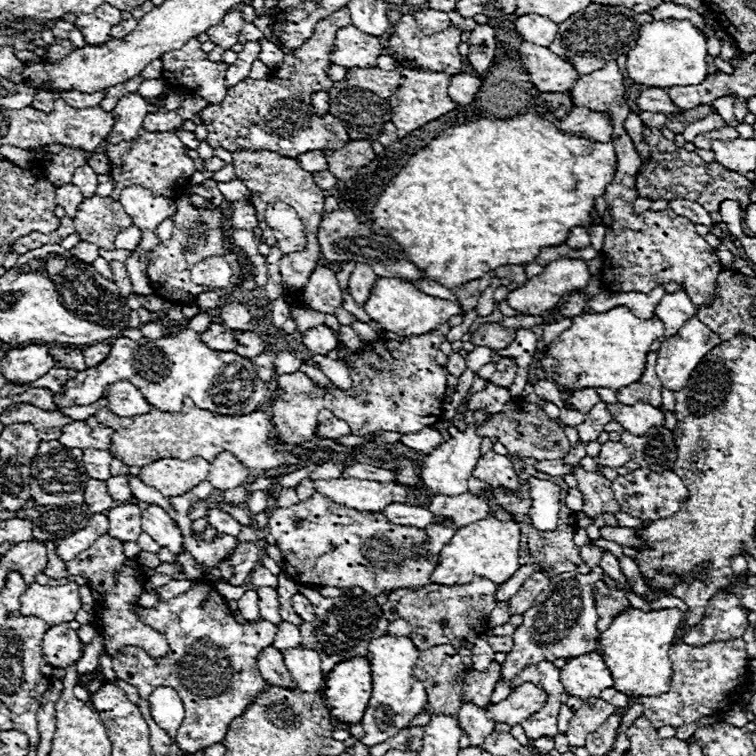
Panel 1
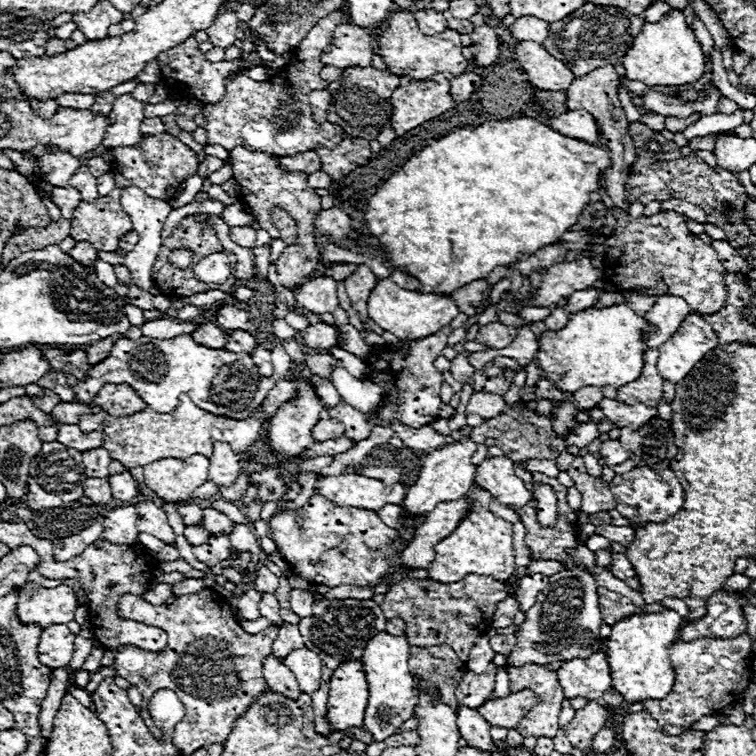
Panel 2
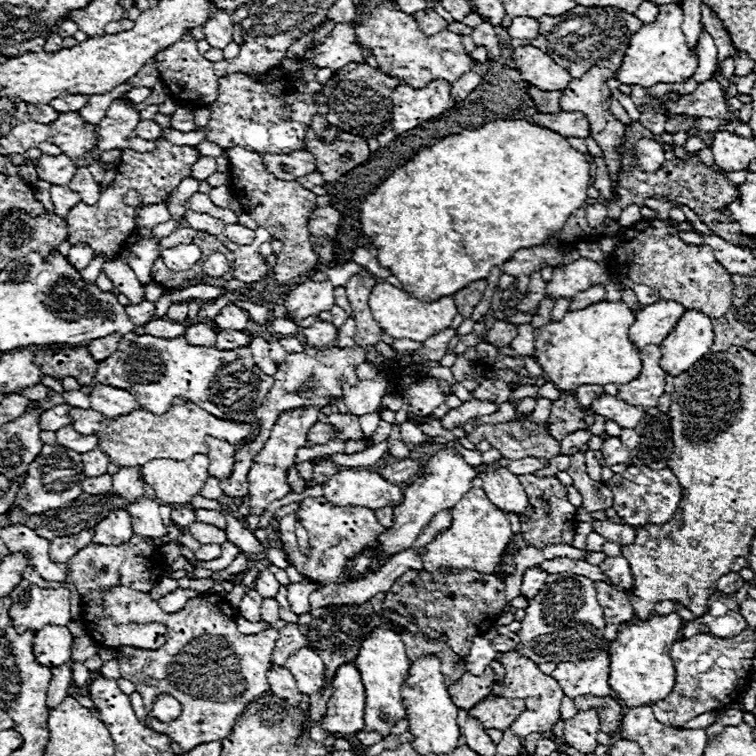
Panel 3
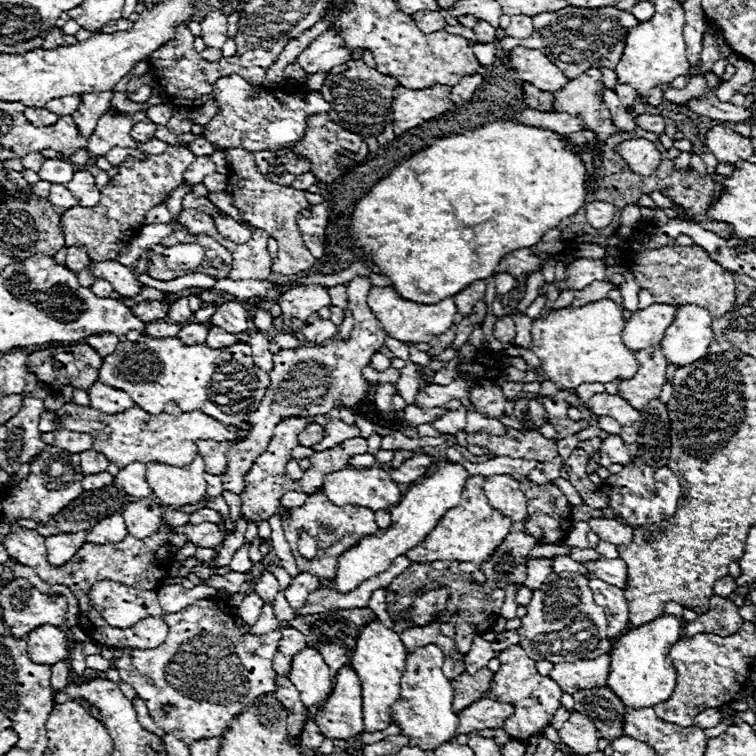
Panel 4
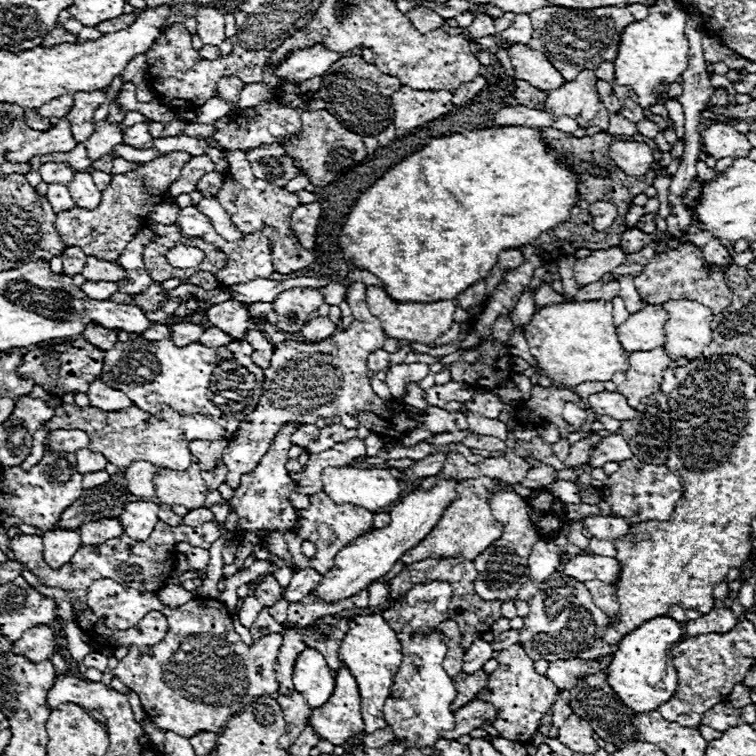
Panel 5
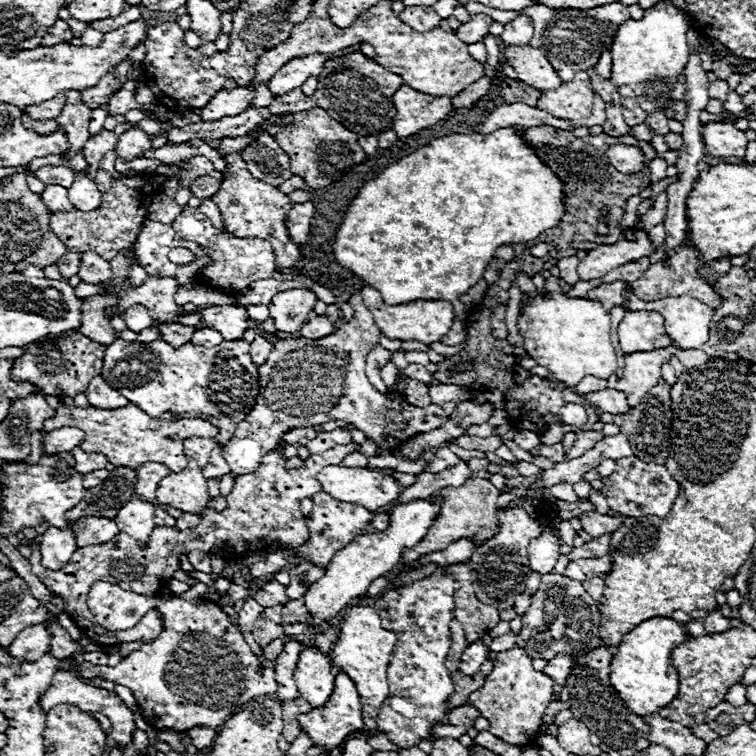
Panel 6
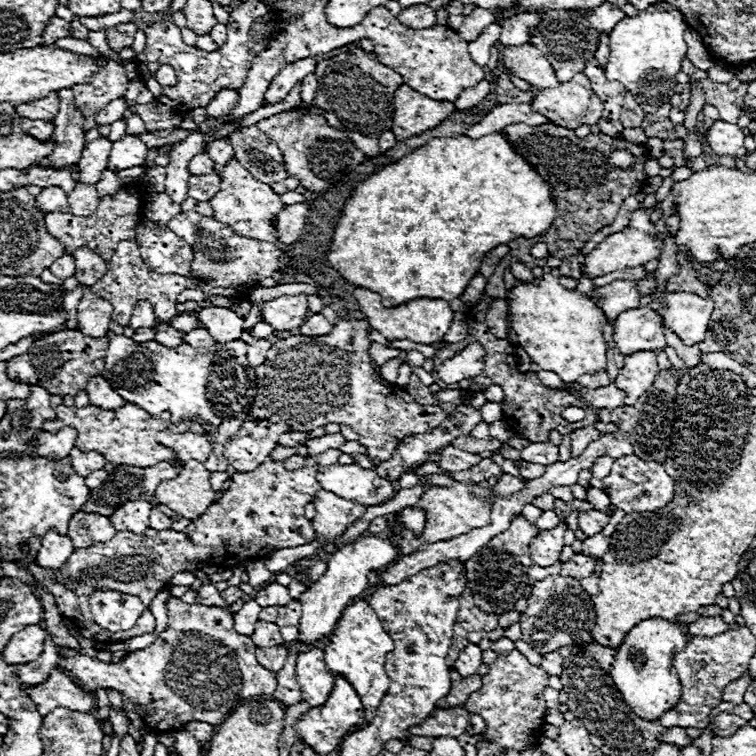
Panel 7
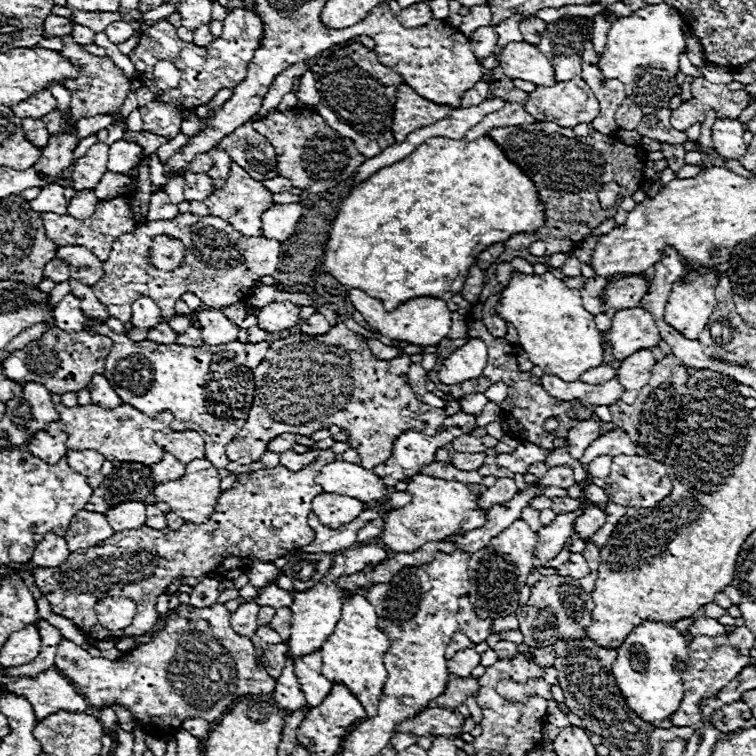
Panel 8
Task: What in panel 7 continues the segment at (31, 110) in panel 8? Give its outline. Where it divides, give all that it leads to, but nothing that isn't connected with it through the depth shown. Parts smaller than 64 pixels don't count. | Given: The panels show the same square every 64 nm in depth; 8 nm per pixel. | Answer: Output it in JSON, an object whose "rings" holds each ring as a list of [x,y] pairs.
{"rings":[[[52,92],[42,100],[34,100],[34,102],[16,106],[16,114],[20,118],[30,118],[30,120],[52,120],[58,108],[60,108],[60,98]]]}

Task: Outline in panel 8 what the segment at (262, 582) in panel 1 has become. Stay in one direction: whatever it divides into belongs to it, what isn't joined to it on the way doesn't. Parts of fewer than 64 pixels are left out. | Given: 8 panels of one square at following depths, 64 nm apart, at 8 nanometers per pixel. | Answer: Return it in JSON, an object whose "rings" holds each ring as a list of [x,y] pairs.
{"rings":[[[272,584],[272,586],[266,586],[266,588],[260,590],[256,602],[258,602],[260,606],[262,606],[262,604],[268,604],[268,606],[272,606],[272,608],[278,610],[278,608],[290,608],[292,602],[294,602],[294,598],[292,598],[292,594],[280,590],[280,588],[276,588],[276,586]]]}

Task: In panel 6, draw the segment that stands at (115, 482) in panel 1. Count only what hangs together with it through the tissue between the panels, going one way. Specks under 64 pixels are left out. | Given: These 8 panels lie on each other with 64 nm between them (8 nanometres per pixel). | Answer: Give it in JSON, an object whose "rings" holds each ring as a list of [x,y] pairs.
{"rings":[[[148,462],[140,468],[136,468],[136,472],[138,472],[138,476],[136,476],[136,494],[144,496],[148,502],[154,500],[154,496],[156,496],[154,492],[156,492],[158,482],[164,476],[172,474],[170,468],[166,468],[164,464],[156,464],[156,462]]]}

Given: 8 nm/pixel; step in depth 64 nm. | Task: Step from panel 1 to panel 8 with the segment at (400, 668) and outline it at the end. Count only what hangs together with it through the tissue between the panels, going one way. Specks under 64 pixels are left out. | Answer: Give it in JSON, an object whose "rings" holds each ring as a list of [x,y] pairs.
{"rings":[[[352,594],[342,600],[342,618],[336,624],[336,630],[324,642],[322,662],[324,662],[324,676],[330,682],[344,684],[364,706],[366,716],[372,718],[376,714],[378,698],[382,694],[386,682],[386,668],[382,664],[382,656],[388,650],[388,638],[378,630],[378,616],[372,604],[362,594]]]}

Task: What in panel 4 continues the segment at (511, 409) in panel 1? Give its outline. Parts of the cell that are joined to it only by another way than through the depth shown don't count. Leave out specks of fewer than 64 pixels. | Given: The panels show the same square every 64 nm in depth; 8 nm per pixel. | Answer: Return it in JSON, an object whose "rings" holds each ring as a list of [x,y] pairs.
{"rings":[[[508,428],[508,432],[504,436],[474,432],[474,434],[466,436],[466,442],[486,448],[496,456],[526,458],[526,460],[536,460],[536,462],[548,462],[558,456],[556,440],[544,438],[538,430],[530,430],[526,434],[520,434],[518,430]]]}

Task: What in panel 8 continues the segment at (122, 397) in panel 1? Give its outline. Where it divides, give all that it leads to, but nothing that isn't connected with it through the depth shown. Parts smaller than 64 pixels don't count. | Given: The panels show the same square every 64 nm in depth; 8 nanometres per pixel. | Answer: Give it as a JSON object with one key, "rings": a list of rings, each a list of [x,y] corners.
{"rings":[[[102,374],[92,376],[92,382],[88,384],[88,390],[90,390],[90,396],[92,396],[92,404],[96,404],[96,406],[116,408],[116,406],[122,404],[122,400],[118,398],[114,388],[110,386],[110,382]]]}

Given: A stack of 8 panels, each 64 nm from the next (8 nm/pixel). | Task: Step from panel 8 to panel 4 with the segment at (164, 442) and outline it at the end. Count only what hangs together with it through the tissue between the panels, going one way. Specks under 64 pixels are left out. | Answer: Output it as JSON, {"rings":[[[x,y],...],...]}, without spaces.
{"rings":[[[200,440],[198,454],[204,458],[206,472],[210,474],[224,474],[226,472],[226,452],[232,442],[216,442],[216,440]]]}

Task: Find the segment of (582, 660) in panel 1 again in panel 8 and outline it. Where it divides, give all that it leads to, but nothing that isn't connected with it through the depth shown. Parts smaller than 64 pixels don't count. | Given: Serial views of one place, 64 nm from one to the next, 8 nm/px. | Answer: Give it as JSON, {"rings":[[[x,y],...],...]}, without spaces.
{"rings":[[[546,646],[546,648],[530,648],[534,660],[544,668],[544,666],[552,666],[554,662],[554,648]]]}

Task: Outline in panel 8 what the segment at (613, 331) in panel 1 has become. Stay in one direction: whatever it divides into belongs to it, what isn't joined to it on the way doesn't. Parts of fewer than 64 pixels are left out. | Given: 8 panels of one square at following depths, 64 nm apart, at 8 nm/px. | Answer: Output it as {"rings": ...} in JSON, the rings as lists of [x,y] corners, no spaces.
{"rings":[[[512,272],[508,286],[500,294],[496,312],[516,328],[520,346],[544,374],[572,382],[580,380],[586,370],[600,366],[604,360],[602,338],[596,330],[594,314],[584,310],[580,292],[568,288],[562,280],[554,278],[552,272],[544,272],[542,276]]]}

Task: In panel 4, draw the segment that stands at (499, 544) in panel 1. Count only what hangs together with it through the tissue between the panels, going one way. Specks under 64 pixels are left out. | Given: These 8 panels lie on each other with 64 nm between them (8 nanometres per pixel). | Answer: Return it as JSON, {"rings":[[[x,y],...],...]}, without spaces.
{"rings":[[[472,476],[464,484],[462,502],[456,508],[450,508],[440,524],[412,550],[406,552],[406,558],[412,562],[424,562],[424,560],[460,560],[460,562],[472,562],[476,568],[480,568],[480,562],[486,560],[494,548],[504,540],[504,536],[510,530],[510,520],[494,512],[484,496],[484,476]]]}

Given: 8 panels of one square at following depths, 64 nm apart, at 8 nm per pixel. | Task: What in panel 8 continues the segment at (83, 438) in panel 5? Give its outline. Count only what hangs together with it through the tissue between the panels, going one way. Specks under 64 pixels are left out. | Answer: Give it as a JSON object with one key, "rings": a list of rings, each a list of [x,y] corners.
{"rings":[[[40,430],[28,440],[28,452],[46,464],[56,464],[62,456],[66,456],[66,434],[50,436],[48,432]]]}

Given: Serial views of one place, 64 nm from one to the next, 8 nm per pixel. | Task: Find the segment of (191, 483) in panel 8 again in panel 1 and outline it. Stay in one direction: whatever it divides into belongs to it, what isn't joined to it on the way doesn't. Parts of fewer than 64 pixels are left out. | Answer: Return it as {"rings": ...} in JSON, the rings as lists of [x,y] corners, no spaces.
{"rings":[[[200,456],[192,460],[178,460],[178,458],[160,458],[144,468],[140,468],[140,480],[146,486],[156,488],[164,498],[176,498],[200,482],[208,478],[208,462]]]}

